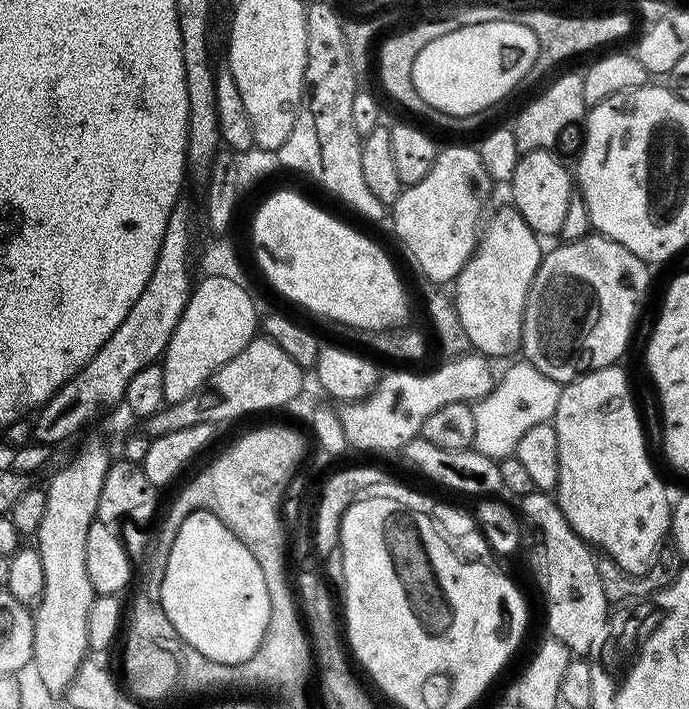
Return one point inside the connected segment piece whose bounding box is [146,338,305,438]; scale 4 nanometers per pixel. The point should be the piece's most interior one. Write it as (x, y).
(262, 375)

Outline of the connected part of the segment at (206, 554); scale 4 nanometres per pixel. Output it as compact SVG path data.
M199 510L182 522L160 578L159 607L187 647L222 664L241 664L256 653L272 609L266 578L254 554L214 514Z

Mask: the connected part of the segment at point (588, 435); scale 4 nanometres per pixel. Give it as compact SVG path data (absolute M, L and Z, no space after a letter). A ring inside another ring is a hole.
M620 366L611 368L599 368L593 372L586 372L583 376L579 376L576 380L571 380L569 384L563 385L558 398L558 410L554 417L554 427L558 434L558 482L554 499L556 505L562 510L562 514L566 518L568 525L576 531L590 546L595 546L608 556L621 568L624 572L628 572L631 576L644 576L649 571L648 568L652 564L652 559L656 556L656 551L660 548L660 543L665 543L666 537L670 532L672 522L672 504L670 496L668 500L668 492L664 489L664 484L660 481L660 476L656 473L656 468L652 465L652 460L648 457L648 444L644 441L644 428L640 425L640 412L636 409L636 400L632 397L632 388L628 385L628 376L620 369Z

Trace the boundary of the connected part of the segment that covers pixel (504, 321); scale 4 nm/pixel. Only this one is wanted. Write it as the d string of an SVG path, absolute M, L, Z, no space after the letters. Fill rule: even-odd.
M505 206L490 220L483 229L480 243L476 245L476 253L454 281L454 303L462 330L466 330L469 345L485 358L508 356L520 348L522 314L530 282L534 282L542 255L541 237L532 231L515 208Z

